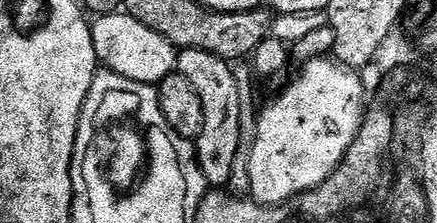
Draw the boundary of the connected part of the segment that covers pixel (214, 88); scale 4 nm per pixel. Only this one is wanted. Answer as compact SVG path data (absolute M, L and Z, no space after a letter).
M181 51L175 71L187 77L198 94L203 107L203 129L196 137L197 164L206 184L213 189L228 188L231 181L231 164L235 162L235 149L240 145L240 103L236 93L233 67L211 53Z

